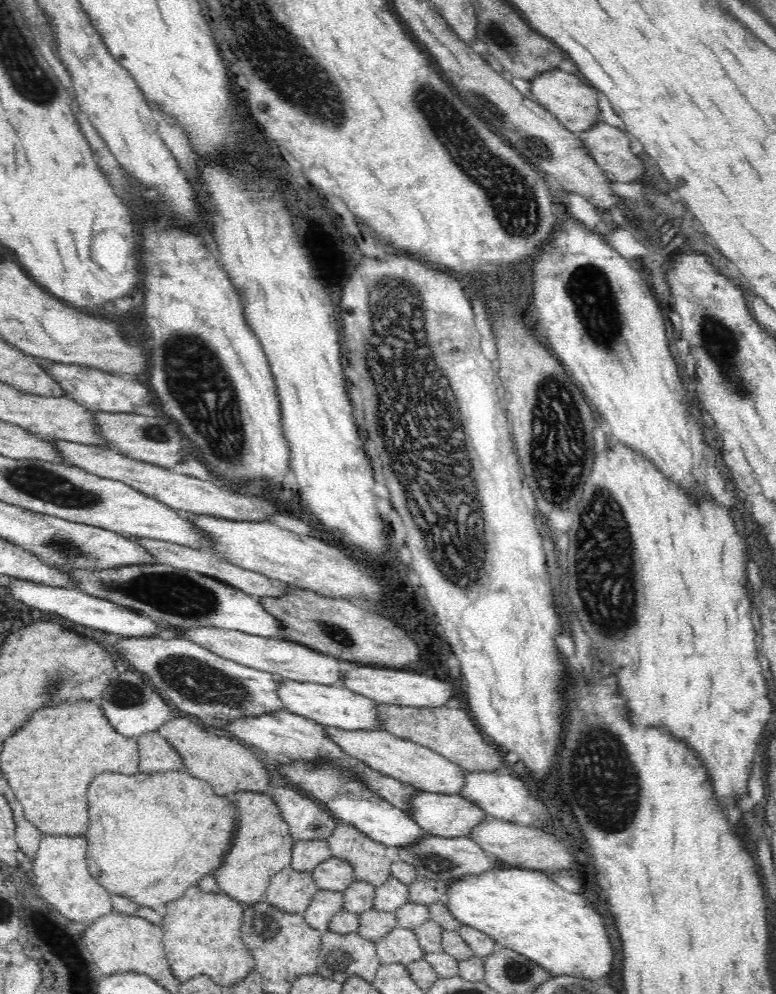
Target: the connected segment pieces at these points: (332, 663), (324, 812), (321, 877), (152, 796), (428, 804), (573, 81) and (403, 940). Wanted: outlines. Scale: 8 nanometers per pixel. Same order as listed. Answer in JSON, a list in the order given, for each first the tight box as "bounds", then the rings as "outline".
[{"bounds":[183,628,346,686],"outline":[[[183,628],[184,637],[192,642],[223,656],[228,660],[246,665],[248,668],[256,668],[264,672],[271,672],[280,678],[288,680],[300,680],[314,684],[329,684],[341,686],[342,670],[346,669],[346,662],[332,656],[322,654],[308,648],[307,645],[300,645],[290,640],[276,640],[246,634],[244,632],[224,630],[224,628]]]},{"bounds":[269,788,338,841],"outline":[[[276,788],[269,792],[296,841],[326,839],[338,826],[330,810],[309,795],[292,788]]]},{"bounds":[311,857,354,892],"outline":[[[330,857],[311,871],[318,888],[343,892],[354,881],[352,865],[346,859]]]},{"bounds":[86,770,236,910],"outline":[[[186,770],[133,775],[104,772],[92,780],[88,800],[90,828],[86,832],[86,858],[89,873],[112,894],[126,896],[140,906],[162,910],[158,908],[160,904],[168,904],[184,896],[184,892],[202,876],[222,866],[224,854],[230,850],[234,838],[236,806],[228,798],[216,796],[210,783]]]},{"bounds":[407,791,488,838],"outline":[[[419,791],[407,814],[424,831],[442,838],[469,836],[472,828],[488,817],[485,810],[458,794]]]},{"bounds":[529,68,604,132],"outline":[[[556,68],[534,76],[529,82],[536,102],[550,111],[570,132],[586,132],[601,120],[600,106],[604,98],[596,87],[587,86],[580,77]]]},{"bounds":[375,926,425,965],"outline":[[[398,926],[375,943],[378,959],[382,965],[392,963],[408,965],[410,962],[425,958],[418,937],[410,928]]]}]

